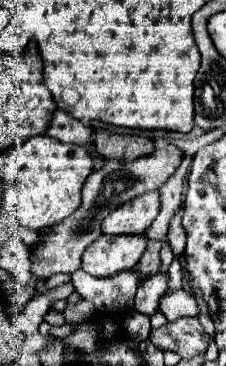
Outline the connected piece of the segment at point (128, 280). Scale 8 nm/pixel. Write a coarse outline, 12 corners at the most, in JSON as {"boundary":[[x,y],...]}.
{"boundary":[[78,269],[74,291],[98,311],[128,311],[142,279],[132,269],[94,279]]}

